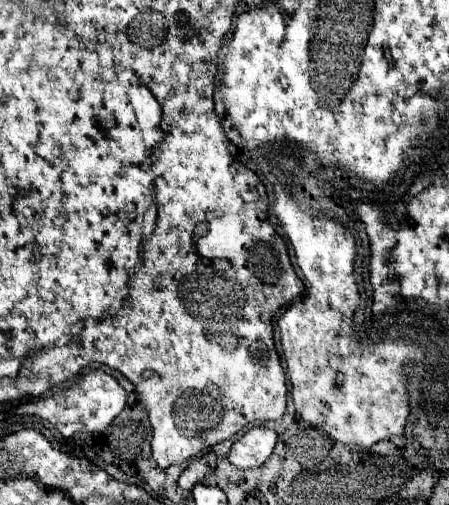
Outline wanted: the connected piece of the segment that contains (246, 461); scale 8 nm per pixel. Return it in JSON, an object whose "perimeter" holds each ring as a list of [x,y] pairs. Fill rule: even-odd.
{"perimeter":[[[257,426],[243,434],[229,454],[229,462],[237,468],[255,468],[261,466],[273,452],[277,444],[277,434],[271,428]]]}

